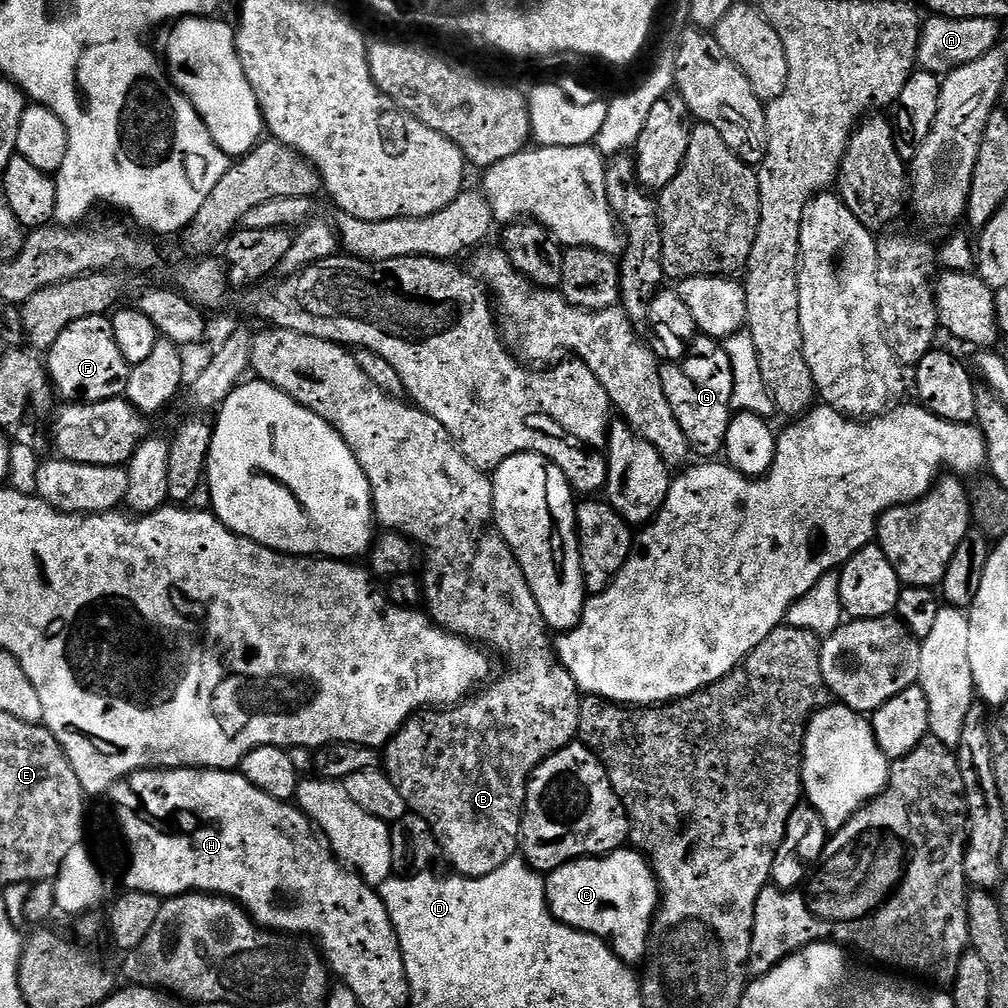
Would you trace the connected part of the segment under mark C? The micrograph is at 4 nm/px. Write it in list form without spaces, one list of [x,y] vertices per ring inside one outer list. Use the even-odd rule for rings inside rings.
[[[621,850],[609,852],[606,856],[590,856],[583,860],[572,860],[547,873],[544,882],[544,893],[548,899],[548,908],[555,920],[560,920],[570,928],[579,932],[588,932],[604,941],[618,959],[629,966],[647,957],[650,947],[650,933],[656,909],[662,903],[660,885],[651,863],[641,853],[635,850]]]

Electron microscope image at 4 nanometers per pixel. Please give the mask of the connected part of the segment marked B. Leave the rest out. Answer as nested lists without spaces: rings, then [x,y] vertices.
[[[269,327],[267,331],[257,331],[252,337],[251,371],[253,373],[257,372],[260,375],[257,377],[263,383],[282,390],[289,398],[296,400],[306,410],[318,414],[318,418],[327,422],[344,439],[346,446],[350,446],[354,458],[358,458],[358,466],[362,466],[362,470],[370,482],[375,523],[379,527],[381,524],[381,529],[400,533],[405,539],[411,540],[422,553],[422,562],[424,558],[422,596],[426,601],[427,615],[445,632],[452,632],[455,636],[463,636],[464,639],[479,642],[481,645],[489,644],[489,646],[484,646],[491,649],[493,653],[501,652],[508,659],[508,673],[501,680],[493,679],[483,690],[477,691],[471,698],[462,700],[459,704],[451,705],[443,710],[424,710],[412,716],[397,730],[396,735],[388,741],[382,752],[383,771],[387,772],[390,782],[394,782],[398,794],[402,794],[408,812],[414,816],[421,816],[423,820],[428,822],[433,834],[436,835],[436,843],[442,849],[443,855],[445,852],[448,855],[449,862],[456,867],[453,869],[462,876],[485,876],[490,874],[503,866],[511,856],[517,855],[520,846],[520,817],[524,814],[524,799],[526,798],[526,790],[532,771],[547,756],[554,755],[558,750],[562,750],[567,744],[573,743],[577,739],[580,731],[582,693],[577,688],[574,678],[570,678],[570,674],[560,663],[550,640],[548,644],[550,629],[538,610],[534,590],[530,590],[530,582],[526,582],[526,574],[522,570],[522,566],[516,560],[510,545],[500,537],[500,531],[495,526],[492,515],[492,482],[489,473],[485,469],[474,466],[461,454],[459,446],[453,442],[446,426],[442,426],[442,422],[438,422],[438,418],[430,418],[430,414],[426,414],[422,409],[380,390],[370,380],[369,375],[362,370],[355,355],[345,345],[326,342],[322,338],[310,338],[306,334],[298,334],[294,330],[286,330],[285,328]]]

